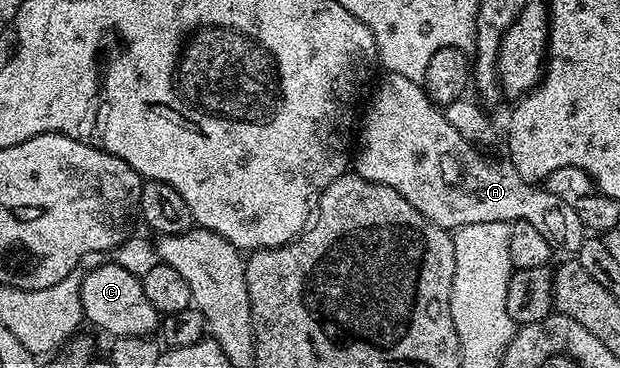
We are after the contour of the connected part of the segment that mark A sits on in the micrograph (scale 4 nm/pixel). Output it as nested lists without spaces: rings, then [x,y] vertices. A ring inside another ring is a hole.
[[[389,73],[383,74],[374,96],[370,99],[370,108],[362,119],[362,132],[356,135],[356,150],[352,155],[353,170],[373,183],[383,183],[408,201],[428,221],[447,229],[476,225],[477,223],[508,223],[517,220],[528,221],[544,236],[544,241],[555,252],[573,252],[574,226],[576,227],[576,209],[574,204],[546,191],[545,186],[531,185],[521,179],[516,169],[508,161],[489,159],[478,147],[460,137],[456,129],[445,119],[443,112],[426,96],[421,82]]]

